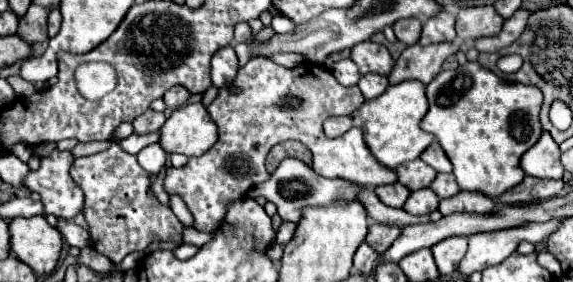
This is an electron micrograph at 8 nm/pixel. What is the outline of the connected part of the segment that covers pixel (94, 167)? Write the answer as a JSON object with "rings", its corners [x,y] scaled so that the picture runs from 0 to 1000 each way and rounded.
{"rings":[[[202,507],[171,550],[136,557],[122,599],[126,635],[147,677],[147,770],[161,840],[161,876],[199,940],[230,890],[251,890],[265,855],[318,862],[318,791],[297,734],[258,691],[258,613],[241,585],[237,550],[223,550]]]}

